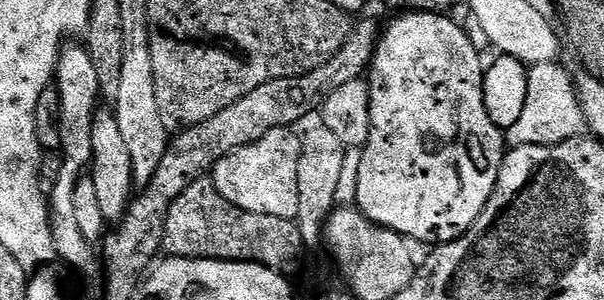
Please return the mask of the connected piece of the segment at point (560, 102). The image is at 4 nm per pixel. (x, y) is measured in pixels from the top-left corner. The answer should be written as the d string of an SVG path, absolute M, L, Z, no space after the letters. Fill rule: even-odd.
M561 62L535 63L527 70L526 104L516 125L505 128L504 138L510 147L556 145L579 138L587 130L586 118L578 100L575 80L561 67Z

